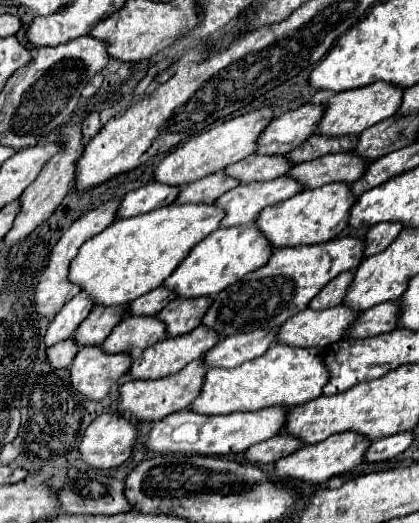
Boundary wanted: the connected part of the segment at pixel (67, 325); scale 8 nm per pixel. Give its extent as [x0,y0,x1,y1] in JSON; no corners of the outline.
[46,293,94,347]

